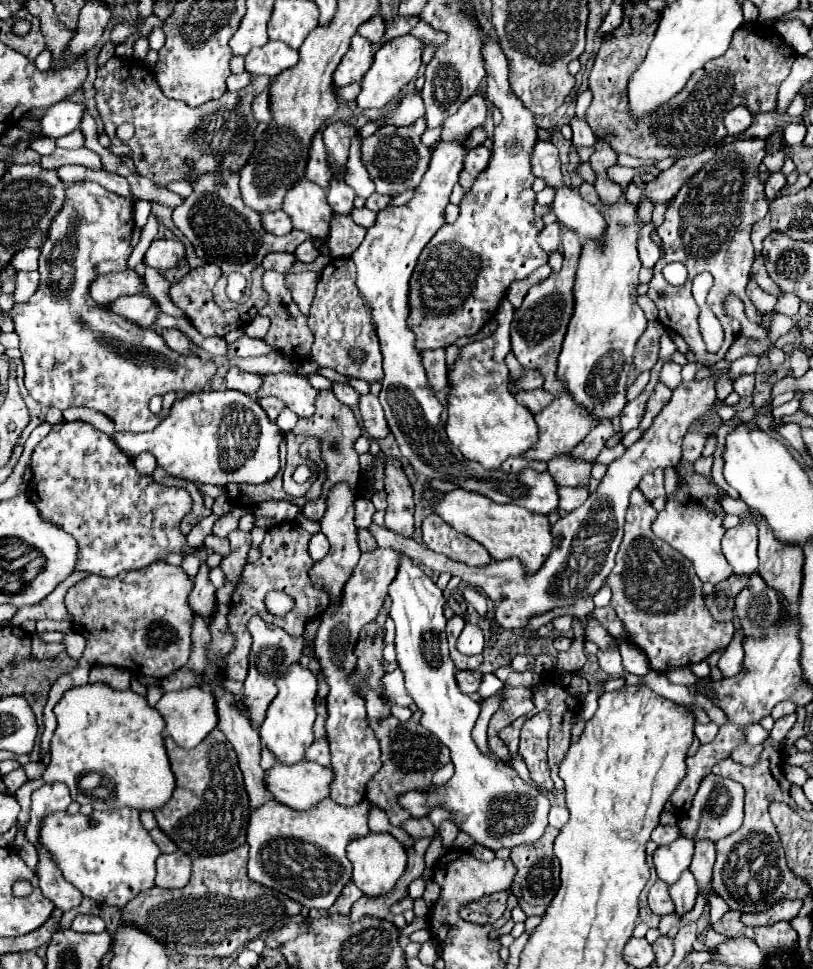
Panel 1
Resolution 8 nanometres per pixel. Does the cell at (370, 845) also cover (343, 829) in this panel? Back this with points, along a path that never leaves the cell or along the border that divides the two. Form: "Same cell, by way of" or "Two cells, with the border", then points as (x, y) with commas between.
Two cells, with the border (351, 882), (353, 865), (347, 856), (347, 846), (354, 839), (365, 837), (371, 832)

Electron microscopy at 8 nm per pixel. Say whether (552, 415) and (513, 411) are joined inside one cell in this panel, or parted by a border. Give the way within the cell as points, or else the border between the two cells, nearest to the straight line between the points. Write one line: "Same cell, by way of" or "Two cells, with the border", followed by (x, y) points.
Two cells, with the border (524, 457), (525, 454), (532, 447), (534, 447), (534, 445), (537, 443), (537, 440), (539, 439), (539, 429), (533, 415)

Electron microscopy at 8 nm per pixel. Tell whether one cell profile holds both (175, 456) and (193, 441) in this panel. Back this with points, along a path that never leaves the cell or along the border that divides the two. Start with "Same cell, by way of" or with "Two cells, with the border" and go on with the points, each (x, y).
Same cell, by way of (184, 448)

